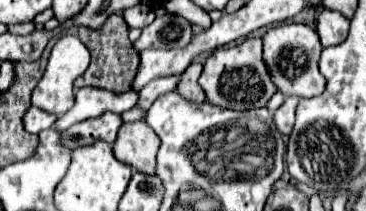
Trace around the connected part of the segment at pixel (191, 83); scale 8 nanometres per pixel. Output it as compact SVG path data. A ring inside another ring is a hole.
M191 64L191 66L181 74L181 82L179 82L179 86L177 86L177 92L179 92L183 98L187 98L187 100L191 100L191 102L197 102L197 104L203 104L203 102L207 100L203 88L197 84L197 80L199 80L199 76L201 76L201 70L203 70L201 64Z

